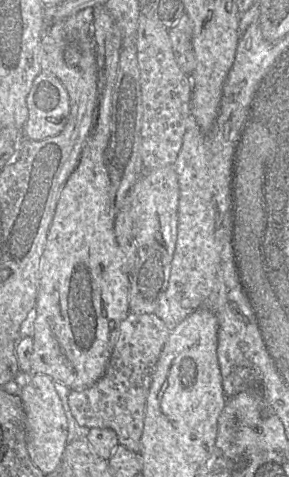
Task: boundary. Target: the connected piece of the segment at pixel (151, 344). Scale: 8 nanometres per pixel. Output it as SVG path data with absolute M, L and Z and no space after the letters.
M129 313L120 324L118 339L104 375L91 387L71 390L68 395L70 411L79 426L87 429L110 428L116 432L120 445L139 453L152 375L169 333L155 313Z

